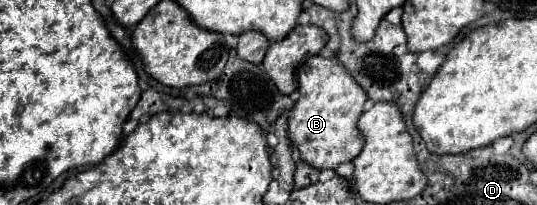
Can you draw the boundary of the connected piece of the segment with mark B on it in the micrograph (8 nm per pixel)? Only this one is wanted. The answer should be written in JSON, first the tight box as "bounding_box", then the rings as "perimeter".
{"bounding_box":[288,55,368,169],"perimeter":[[[320,55],[310,57],[298,69],[298,83],[300,99],[290,113],[288,135],[292,145],[298,147],[302,161],[316,169],[336,169],[338,165],[356,159],[364,147],[358,119],[364,113],[364,103],[368,101],[366,91],[336,57],[326,59]]]}

